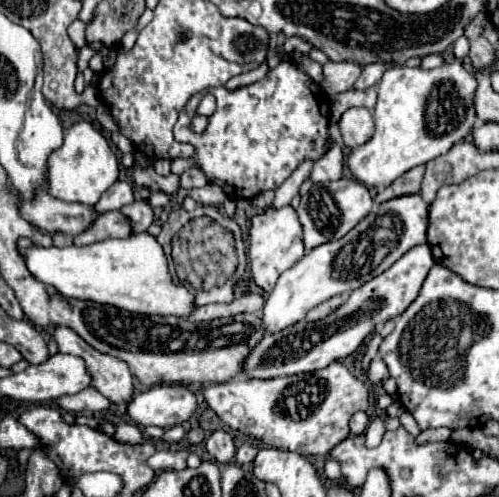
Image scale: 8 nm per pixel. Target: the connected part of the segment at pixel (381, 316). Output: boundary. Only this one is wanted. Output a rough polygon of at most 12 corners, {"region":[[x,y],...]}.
{"region":[[428,244],[352,290],[318,322],[266,334],[248,378],[292,376],[354,354],[416,300]]}

